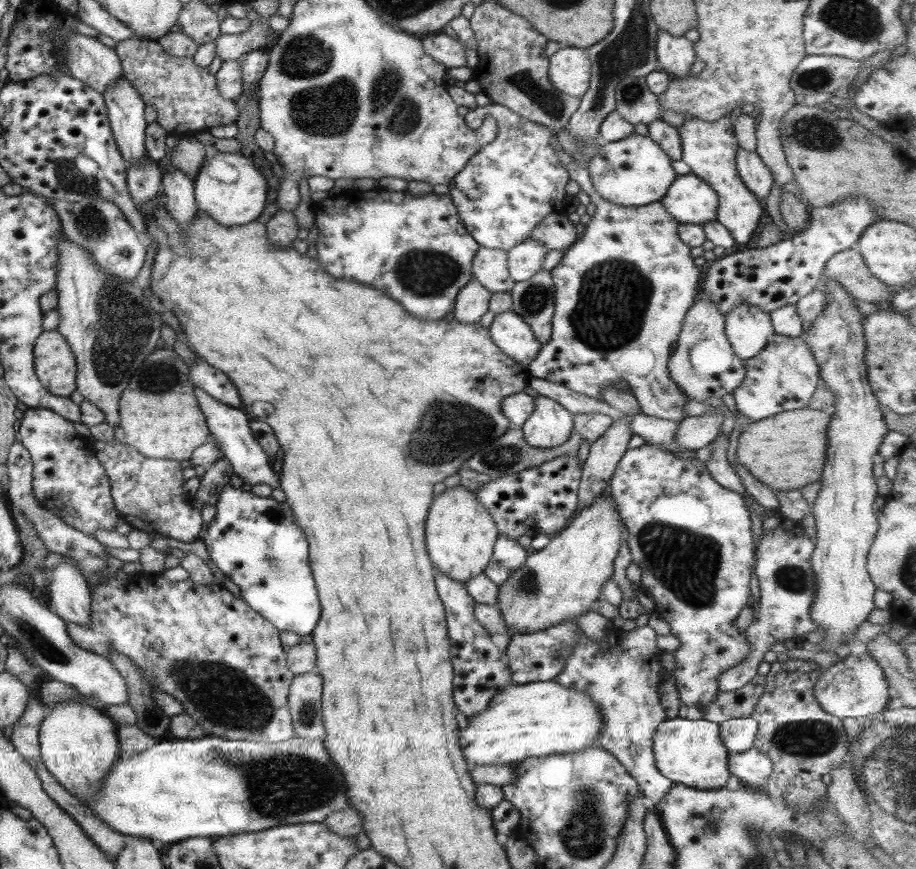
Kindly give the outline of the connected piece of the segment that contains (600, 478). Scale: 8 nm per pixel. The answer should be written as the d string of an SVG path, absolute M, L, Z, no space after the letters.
M618 419L590 444L576 490L578 500L597 499L609 489L608 482L632 435L627 420Z

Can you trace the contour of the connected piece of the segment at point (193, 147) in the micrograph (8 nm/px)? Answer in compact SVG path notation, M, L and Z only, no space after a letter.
M181 137L170 151L170 162L193 180L206 156L205 147L194 137Z

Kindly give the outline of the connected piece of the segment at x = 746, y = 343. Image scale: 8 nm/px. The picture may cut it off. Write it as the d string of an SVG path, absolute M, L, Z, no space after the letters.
M735 303L724 316L725 337L739 361L753 358L772 340L770 316L747 303Z

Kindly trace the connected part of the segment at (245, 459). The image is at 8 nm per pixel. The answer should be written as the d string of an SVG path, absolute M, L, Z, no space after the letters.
M194 386L193 395L197 399L199 410L203 413L206 427L209 429L209 439L214 442L216 448L220 450L223 458L231 466L231 471L235 476L241 478L245 484L268 484L271 488L279 487L278 475L275 475L269 457L251 436L248 427L248 416L241 408L230 407L213 400L209 394L199 390Z

